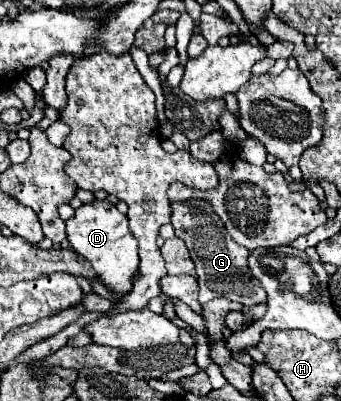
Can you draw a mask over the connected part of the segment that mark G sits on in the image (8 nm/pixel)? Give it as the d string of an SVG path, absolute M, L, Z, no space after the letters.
M190 199L188 203L172 203L172 225L176 229L176 235L184 239L190 257L196 265L200 303L208 303L216 297L226 297L242 305L256 305L266 301L266 293L246 267L248 249L230 239L230 235L222 227L222 221L218 219L218 215L214 215L210 203L202 199Z

